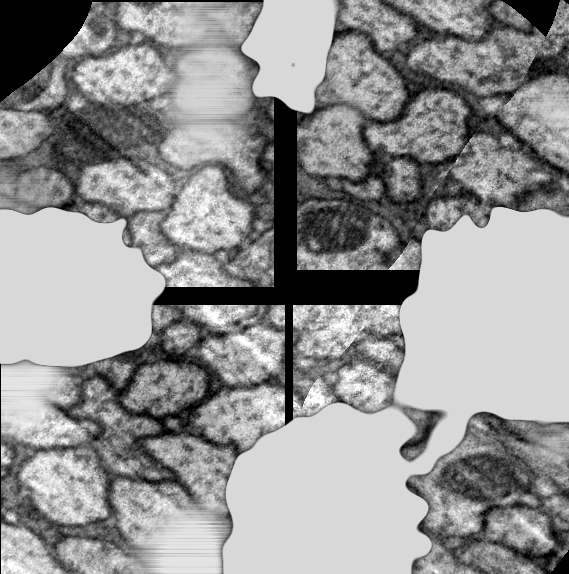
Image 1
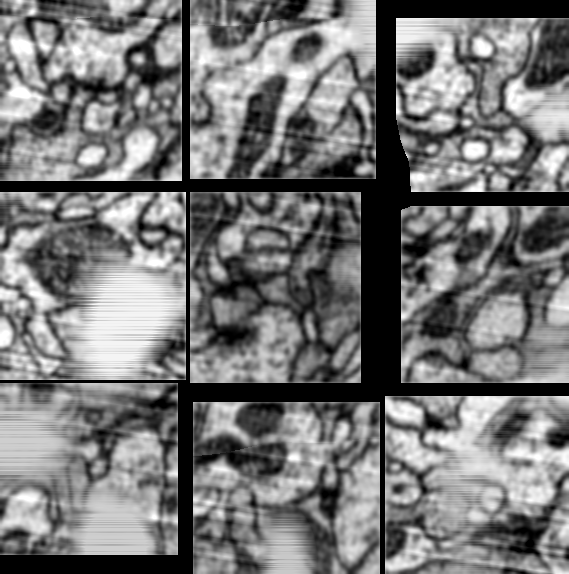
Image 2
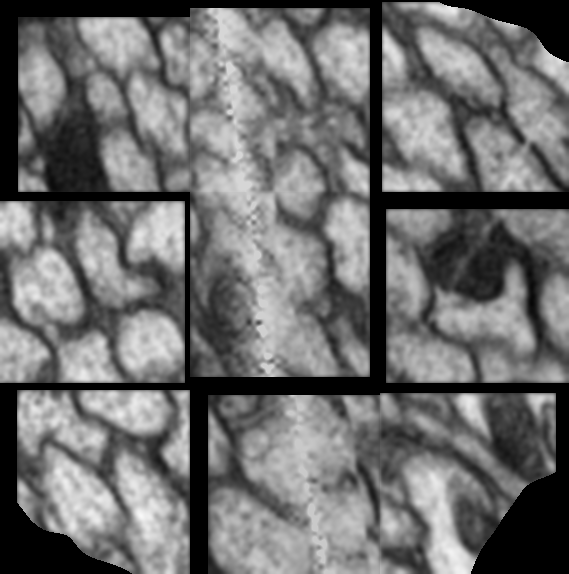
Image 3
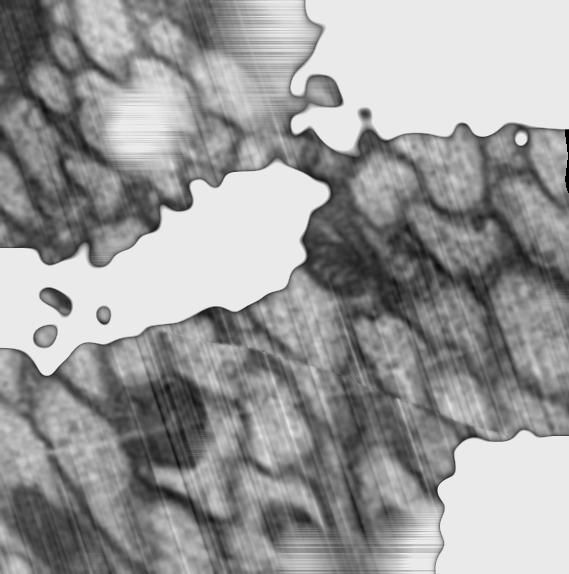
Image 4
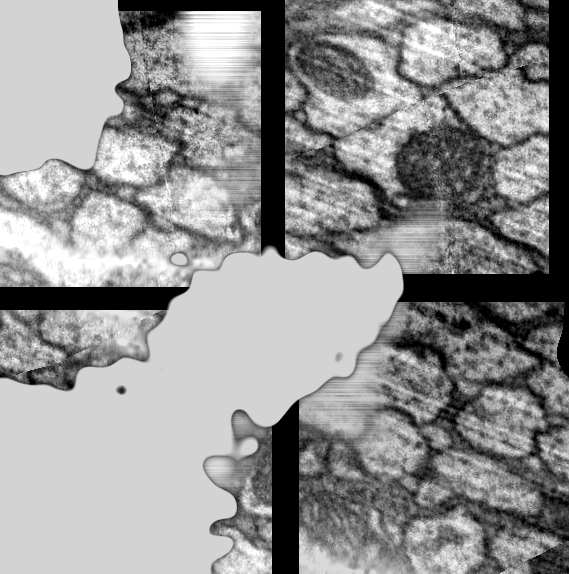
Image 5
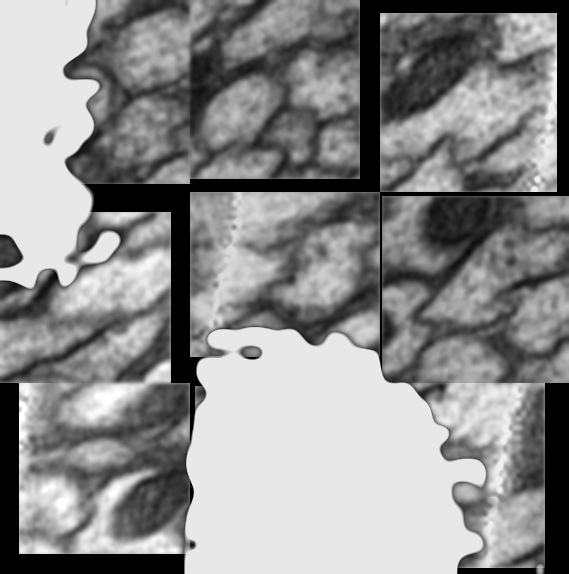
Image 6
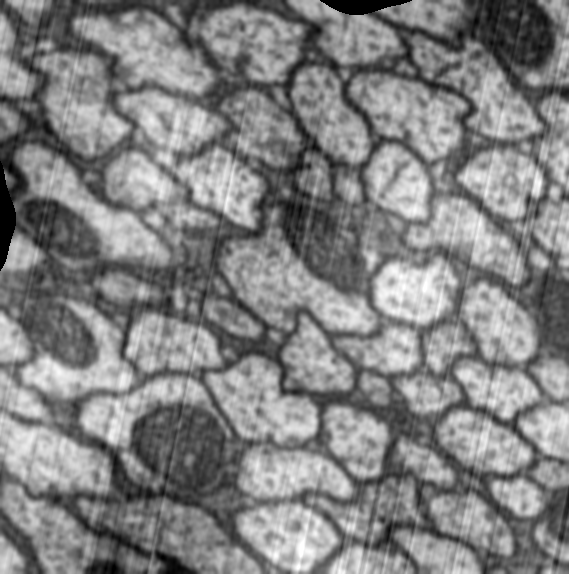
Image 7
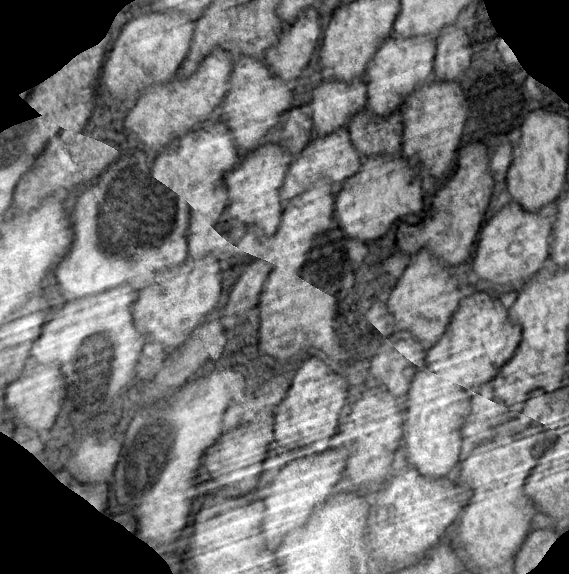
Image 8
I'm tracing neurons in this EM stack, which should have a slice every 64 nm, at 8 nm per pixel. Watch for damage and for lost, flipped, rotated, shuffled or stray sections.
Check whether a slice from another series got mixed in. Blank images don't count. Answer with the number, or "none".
2

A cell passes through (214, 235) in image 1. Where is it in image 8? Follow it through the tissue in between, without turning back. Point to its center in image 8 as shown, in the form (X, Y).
(384, 189)

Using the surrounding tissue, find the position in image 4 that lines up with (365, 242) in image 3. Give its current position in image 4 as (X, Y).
(204, 348)

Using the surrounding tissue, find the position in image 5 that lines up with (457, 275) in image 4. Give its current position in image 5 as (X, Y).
(233, 113)

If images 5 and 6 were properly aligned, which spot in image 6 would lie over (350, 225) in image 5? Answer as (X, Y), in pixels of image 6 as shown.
(89, 306)

